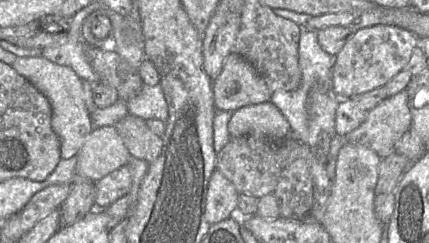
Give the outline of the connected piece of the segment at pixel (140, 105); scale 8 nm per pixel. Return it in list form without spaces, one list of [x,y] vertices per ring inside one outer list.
[[[159,83],[155,86],[142,85],[140,93],[128,101],[129,113],[147,121],[157,119],[164,123],[168,120],[168,106]]]

